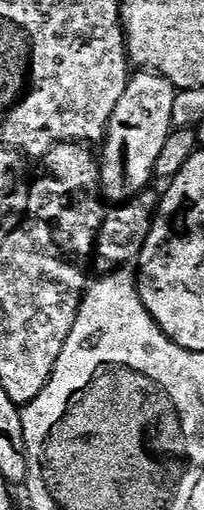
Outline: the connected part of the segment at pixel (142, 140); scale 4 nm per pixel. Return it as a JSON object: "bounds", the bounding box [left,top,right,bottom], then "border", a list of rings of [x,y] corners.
{"bounds":[119,72,176,196],"border":[[[147,72],[144,75],[140,82],[130,83],[129,90],[132,95],[143,95],[140,98],[130,99],[135,111],[132,112],[127,127],[119,134],[119,142],[123,145],[123,186],[131,196],[138,196],[150,187],[147,185],[155,178],[155,165],[173,133],[176,91],[154,73]]]}

